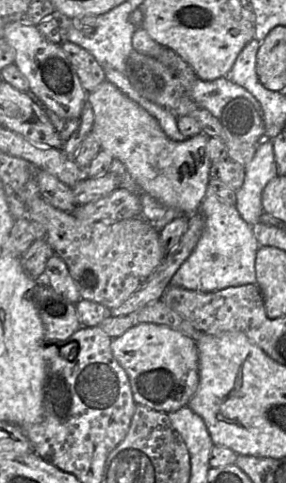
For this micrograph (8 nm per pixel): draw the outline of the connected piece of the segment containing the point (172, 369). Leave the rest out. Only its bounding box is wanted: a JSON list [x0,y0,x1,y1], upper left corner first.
[113,323,199,414]

